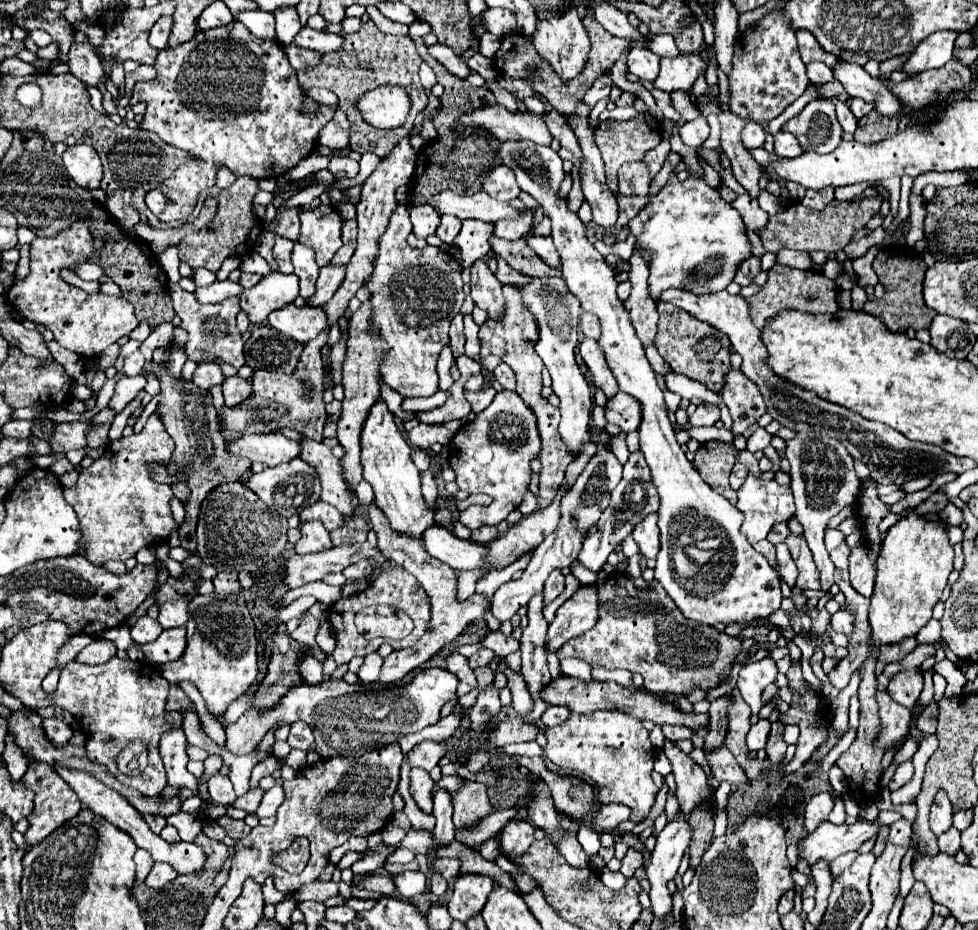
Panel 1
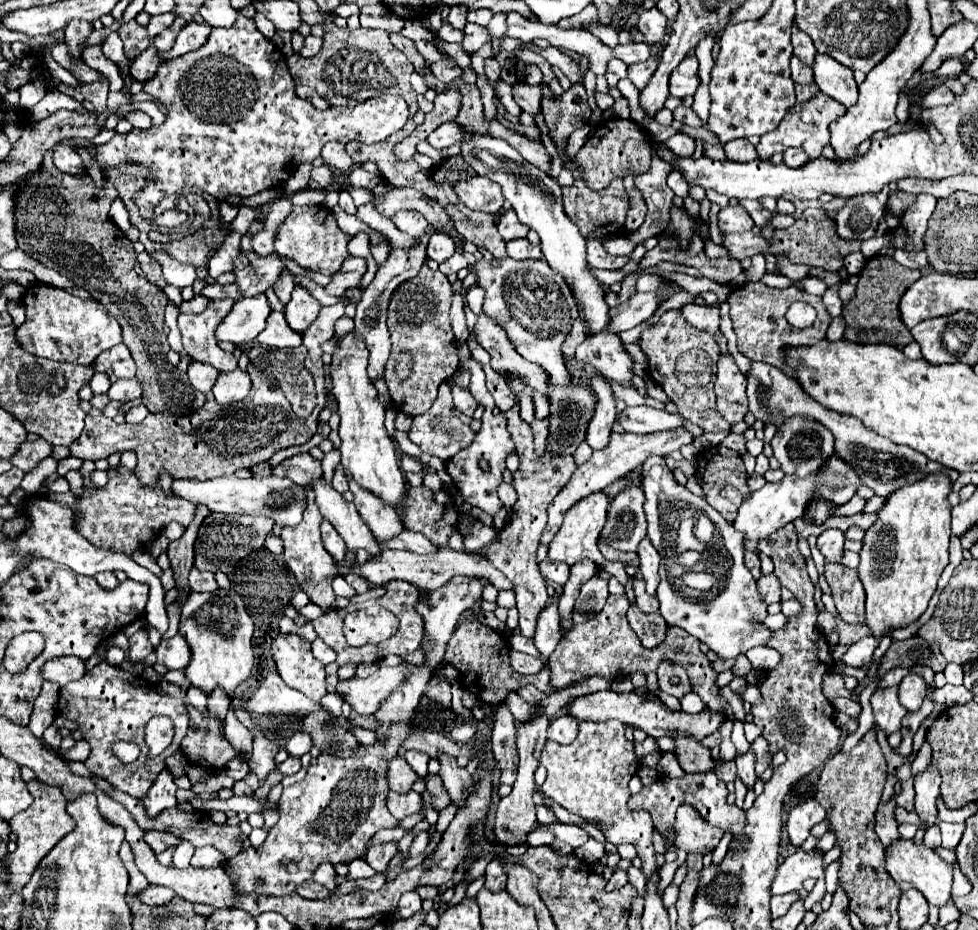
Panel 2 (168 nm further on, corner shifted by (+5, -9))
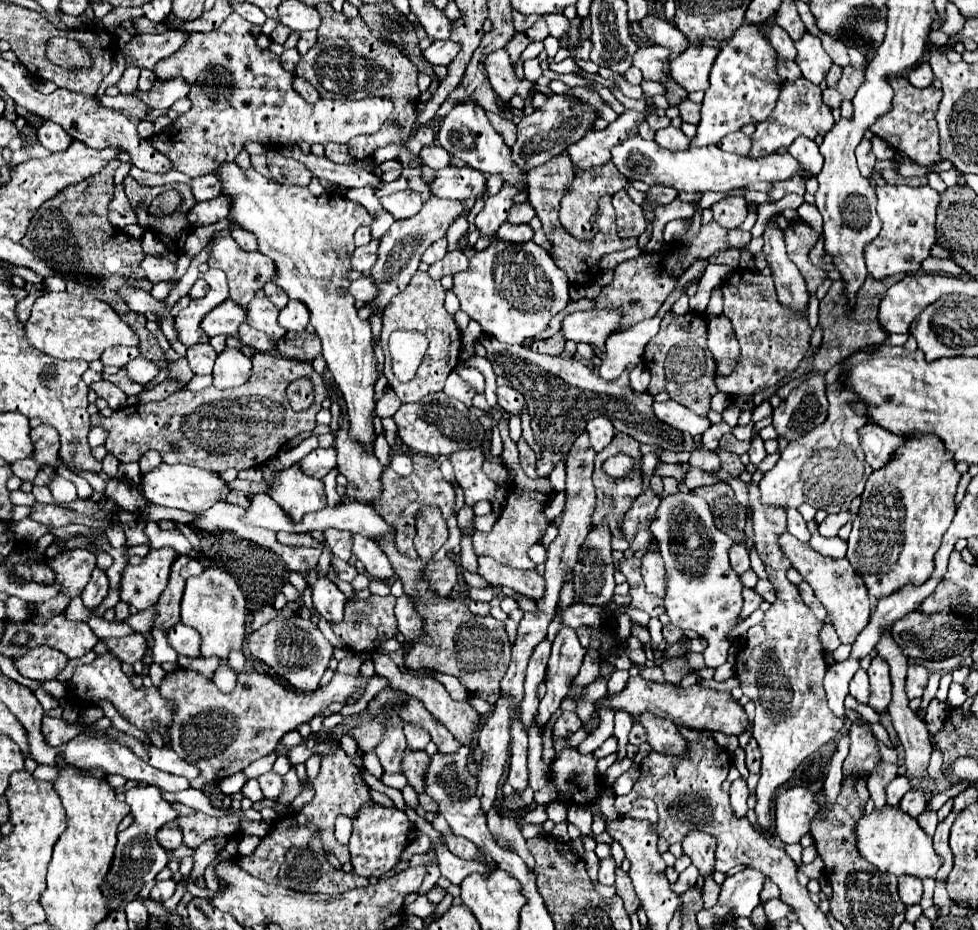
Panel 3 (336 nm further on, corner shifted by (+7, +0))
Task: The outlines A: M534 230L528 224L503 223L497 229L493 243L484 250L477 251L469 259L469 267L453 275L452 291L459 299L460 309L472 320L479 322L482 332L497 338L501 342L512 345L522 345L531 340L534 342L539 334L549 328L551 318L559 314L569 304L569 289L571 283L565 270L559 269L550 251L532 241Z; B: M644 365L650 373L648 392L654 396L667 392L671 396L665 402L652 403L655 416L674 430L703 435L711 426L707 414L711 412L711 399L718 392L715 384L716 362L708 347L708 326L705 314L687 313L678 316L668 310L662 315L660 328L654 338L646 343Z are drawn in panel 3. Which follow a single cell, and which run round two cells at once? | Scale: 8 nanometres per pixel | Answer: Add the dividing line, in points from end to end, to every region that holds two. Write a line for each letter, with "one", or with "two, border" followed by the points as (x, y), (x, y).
A: two, border (496, 238), (515, 243), (531, 241)
B: two, border (670, 399), (681, 403), (706, 418)

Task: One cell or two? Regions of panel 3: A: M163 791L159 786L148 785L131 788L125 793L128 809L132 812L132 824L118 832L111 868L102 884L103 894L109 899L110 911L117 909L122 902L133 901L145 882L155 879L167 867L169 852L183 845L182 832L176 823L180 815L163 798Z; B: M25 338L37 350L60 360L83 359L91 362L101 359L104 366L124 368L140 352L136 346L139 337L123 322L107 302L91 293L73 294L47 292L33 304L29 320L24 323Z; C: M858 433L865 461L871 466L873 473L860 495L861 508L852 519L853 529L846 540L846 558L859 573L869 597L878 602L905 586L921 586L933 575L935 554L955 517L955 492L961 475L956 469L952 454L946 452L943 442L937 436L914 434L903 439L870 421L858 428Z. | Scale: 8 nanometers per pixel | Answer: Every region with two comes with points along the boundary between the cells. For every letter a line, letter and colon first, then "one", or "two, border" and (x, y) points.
A: two, border (175, 821), (167, 821), (157, 831), (156, 835), (157, 841), (169, 851)
B: two, border (135, 346), (125, 344), (110, 346), (100, 357)
C: two, border (906, 439), (905, 443), (894, 453), (892, 458), (884, 466), (873, 472)

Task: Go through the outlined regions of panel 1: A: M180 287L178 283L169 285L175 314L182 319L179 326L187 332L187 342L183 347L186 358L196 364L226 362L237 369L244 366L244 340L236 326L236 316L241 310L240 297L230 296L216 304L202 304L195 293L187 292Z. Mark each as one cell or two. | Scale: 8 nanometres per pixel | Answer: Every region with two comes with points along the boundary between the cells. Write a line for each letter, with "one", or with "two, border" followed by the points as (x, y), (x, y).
A: one

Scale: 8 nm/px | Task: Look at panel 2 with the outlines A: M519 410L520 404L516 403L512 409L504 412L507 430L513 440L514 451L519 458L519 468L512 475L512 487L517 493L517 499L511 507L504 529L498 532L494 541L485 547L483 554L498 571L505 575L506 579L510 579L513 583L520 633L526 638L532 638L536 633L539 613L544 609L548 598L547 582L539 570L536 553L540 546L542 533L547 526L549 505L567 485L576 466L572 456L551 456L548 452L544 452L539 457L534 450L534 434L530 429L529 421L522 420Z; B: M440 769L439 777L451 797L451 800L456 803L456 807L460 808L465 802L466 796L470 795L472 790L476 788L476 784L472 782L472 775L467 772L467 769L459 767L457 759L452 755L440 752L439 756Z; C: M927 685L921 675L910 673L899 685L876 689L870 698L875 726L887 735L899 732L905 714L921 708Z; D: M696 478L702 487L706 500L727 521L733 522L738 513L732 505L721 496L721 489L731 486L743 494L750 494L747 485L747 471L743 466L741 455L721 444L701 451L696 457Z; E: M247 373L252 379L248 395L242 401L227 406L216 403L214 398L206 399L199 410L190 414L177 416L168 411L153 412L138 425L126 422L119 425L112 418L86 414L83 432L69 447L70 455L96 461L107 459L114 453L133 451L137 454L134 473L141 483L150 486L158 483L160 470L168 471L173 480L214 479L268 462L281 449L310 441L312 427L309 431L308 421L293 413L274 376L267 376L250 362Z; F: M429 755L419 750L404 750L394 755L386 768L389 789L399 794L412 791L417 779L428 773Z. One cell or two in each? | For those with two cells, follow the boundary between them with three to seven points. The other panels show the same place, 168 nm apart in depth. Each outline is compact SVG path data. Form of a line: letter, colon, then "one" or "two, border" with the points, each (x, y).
A: one
B: one
C: two, border (898, 685), (897, 694), (899, 701), (908, 711)
D: one
E: one
F: two, border (402, 752), (408, 765), (419, 777)

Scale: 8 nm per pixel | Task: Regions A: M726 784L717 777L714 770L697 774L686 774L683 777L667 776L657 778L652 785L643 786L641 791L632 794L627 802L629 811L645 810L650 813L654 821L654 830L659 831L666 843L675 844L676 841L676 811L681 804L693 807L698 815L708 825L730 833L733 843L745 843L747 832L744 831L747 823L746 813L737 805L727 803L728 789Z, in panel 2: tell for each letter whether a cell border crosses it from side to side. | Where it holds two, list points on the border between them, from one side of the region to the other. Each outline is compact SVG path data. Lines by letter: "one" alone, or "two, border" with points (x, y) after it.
A: one

